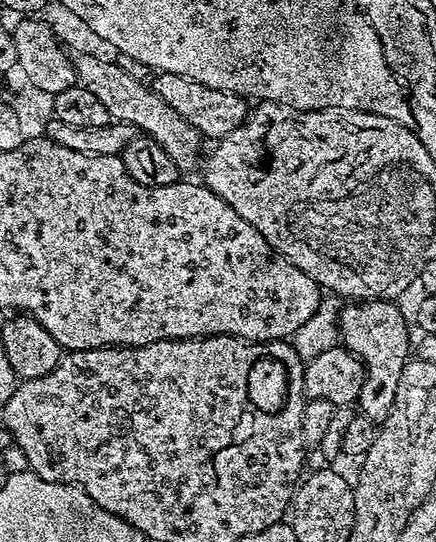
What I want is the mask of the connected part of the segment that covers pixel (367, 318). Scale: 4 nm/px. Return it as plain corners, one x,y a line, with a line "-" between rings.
365,300
360,304
346,305
340,311
340,341
365,366
363,388
356,405
360,413
378,424
384,422
391,412
391,404
395,404
395,392
399,392
399,376
403,376
405,363
411,358
409,326
397,305
393,300

